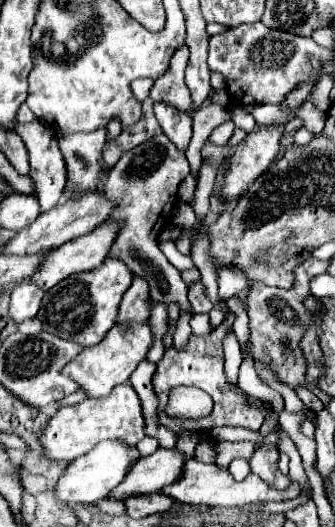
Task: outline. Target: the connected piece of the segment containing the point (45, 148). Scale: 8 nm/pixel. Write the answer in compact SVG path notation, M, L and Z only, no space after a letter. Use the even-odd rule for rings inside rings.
M30 122L30 124L16 124L16 134L24 140L28 154L30 154L30 178L34 180L34 192L40 202L40 210L52 210L60 194L66 186L66 172L64 172L64 158L60 156L60 148L56 148L56 132L48 128L44 122Z

